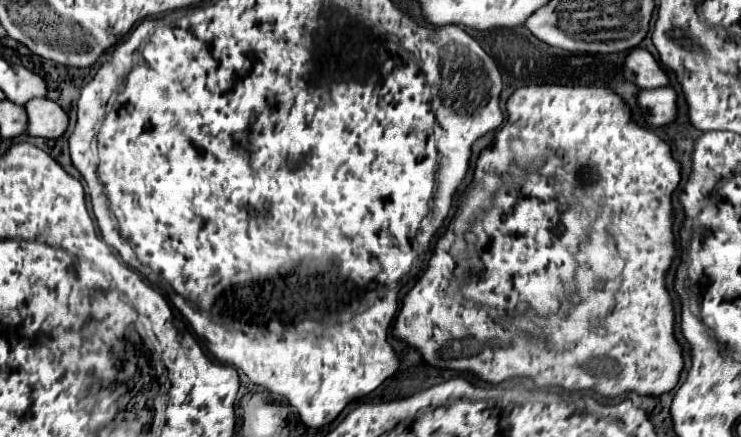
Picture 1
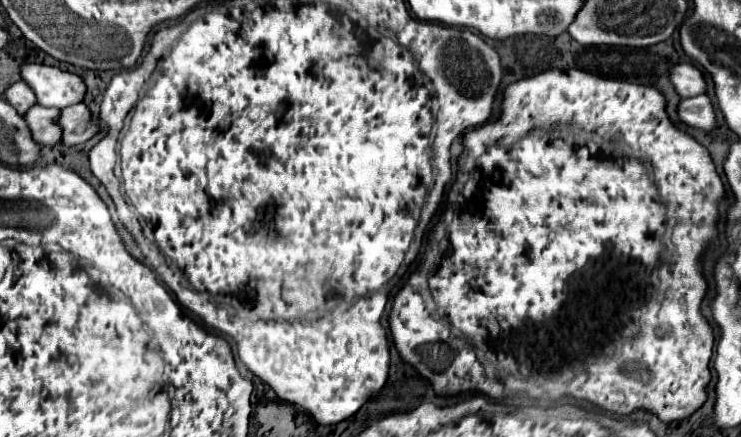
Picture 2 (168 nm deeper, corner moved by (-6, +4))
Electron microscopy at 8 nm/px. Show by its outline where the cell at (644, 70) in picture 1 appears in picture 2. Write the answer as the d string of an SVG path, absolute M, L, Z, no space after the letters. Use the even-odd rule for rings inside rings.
M693 64L673 66L669 70L669 74L671 74L671 82L675 84L675 90L683 98L691 98L691 96L699 96L699 94L707 92L707 82L705 82L701 70Z

